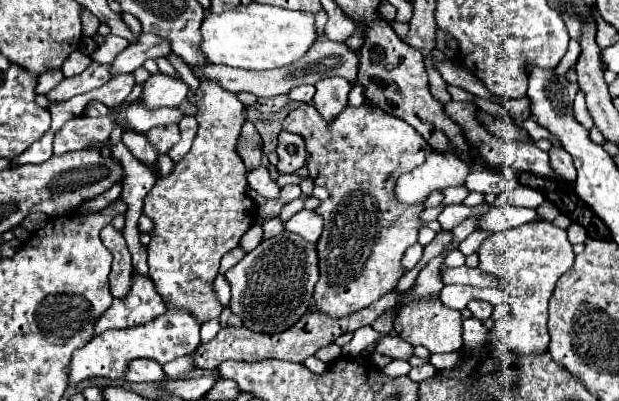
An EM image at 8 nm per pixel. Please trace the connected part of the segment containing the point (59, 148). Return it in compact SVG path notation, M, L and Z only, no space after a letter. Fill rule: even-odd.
M111 114L105 118L91 118L91 116L75 116L69 120L61 130L55 132L53 138L53 154L61 156L73 150L85 150L91 144L103 142L109 138L113 130Z

